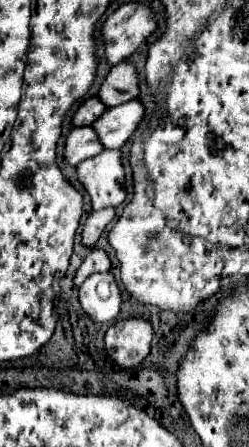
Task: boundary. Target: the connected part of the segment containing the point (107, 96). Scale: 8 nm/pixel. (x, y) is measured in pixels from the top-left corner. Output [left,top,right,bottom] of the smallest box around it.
[98,63,140,107]

